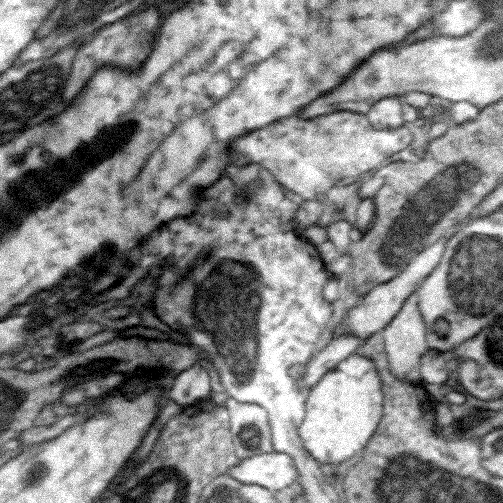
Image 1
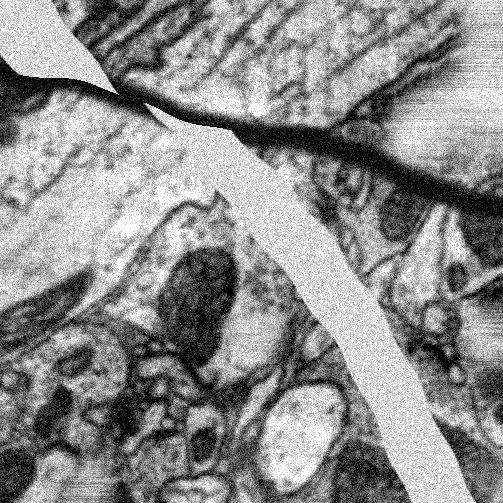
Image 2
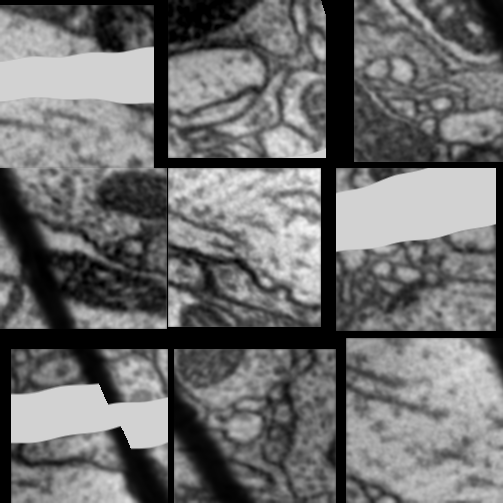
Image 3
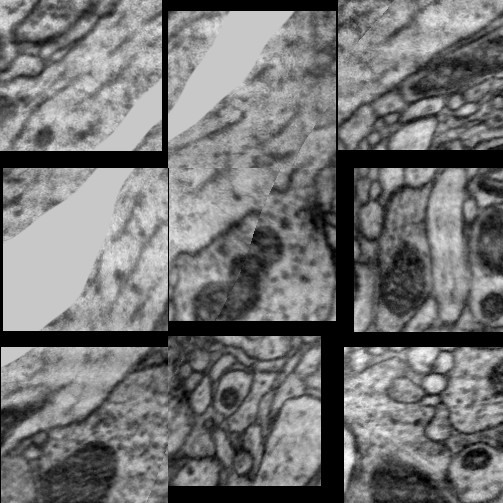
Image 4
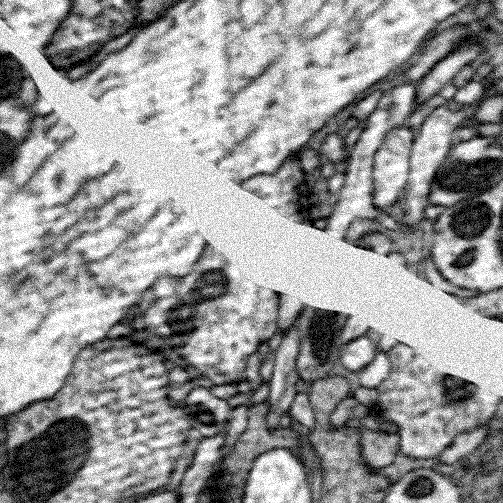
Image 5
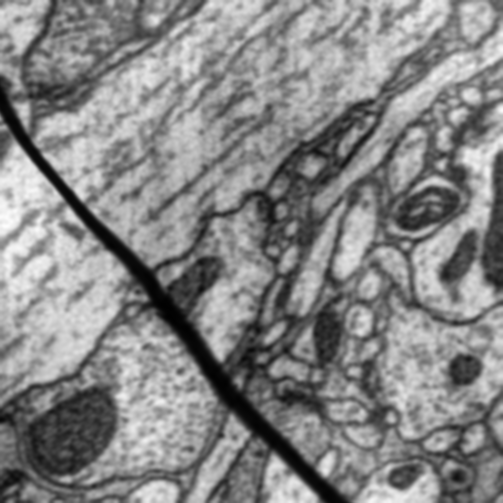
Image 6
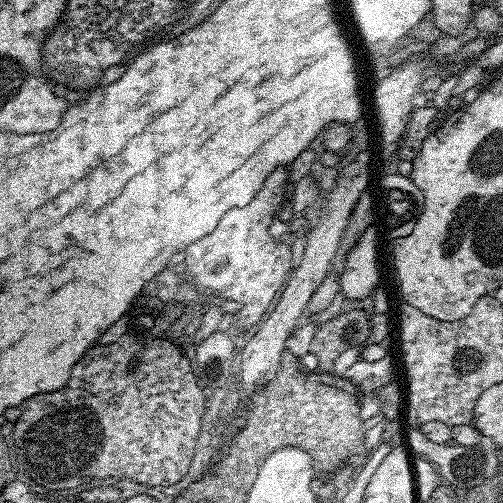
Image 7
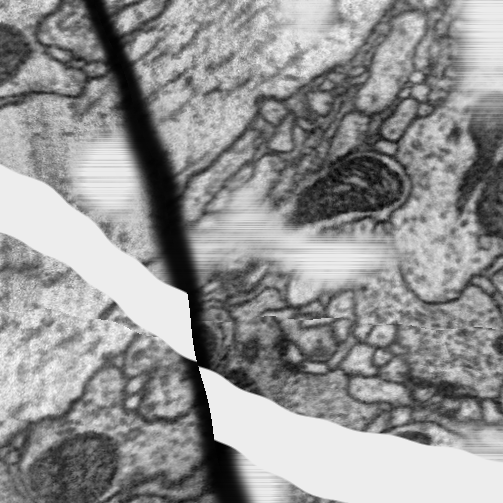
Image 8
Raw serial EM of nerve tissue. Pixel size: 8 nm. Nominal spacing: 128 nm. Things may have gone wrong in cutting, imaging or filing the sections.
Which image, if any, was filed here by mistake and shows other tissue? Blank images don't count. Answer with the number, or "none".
none

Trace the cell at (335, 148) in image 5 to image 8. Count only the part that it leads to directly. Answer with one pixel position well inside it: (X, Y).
(273, 111)

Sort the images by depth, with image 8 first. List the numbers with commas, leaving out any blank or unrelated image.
8, 7, 6, 5, 4, 3, 2, 1

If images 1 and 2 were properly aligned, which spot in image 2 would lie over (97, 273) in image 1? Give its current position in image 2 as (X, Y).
(100, 266)

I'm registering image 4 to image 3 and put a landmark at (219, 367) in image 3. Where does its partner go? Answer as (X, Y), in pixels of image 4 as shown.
(500, 378)

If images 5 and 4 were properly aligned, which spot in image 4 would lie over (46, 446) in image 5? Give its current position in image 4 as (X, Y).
(75, 468)

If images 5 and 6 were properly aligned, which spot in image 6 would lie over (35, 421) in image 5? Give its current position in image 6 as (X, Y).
(62, 389)

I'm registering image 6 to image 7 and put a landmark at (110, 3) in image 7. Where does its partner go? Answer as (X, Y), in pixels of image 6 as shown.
(88, 16)

